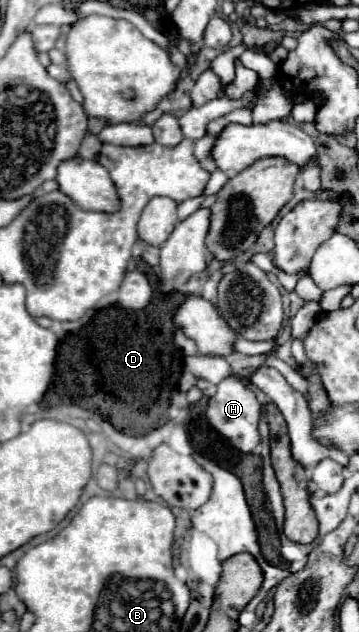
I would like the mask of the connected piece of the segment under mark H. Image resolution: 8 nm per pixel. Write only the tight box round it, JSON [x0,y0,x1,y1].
[206,373,262,453]

